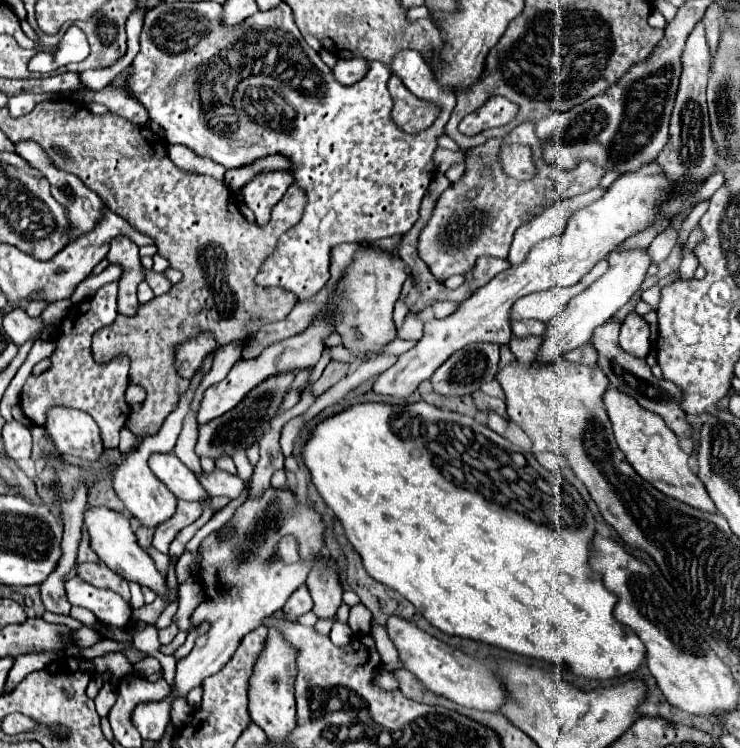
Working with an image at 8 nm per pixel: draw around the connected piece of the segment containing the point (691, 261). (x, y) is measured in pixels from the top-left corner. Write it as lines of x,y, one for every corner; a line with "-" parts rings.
682,243
682,253
684,253
684,263
680,265
680,273
684,275
682,280
690,280
690,277
694,277
694,271
696,271
696,267
698,267
698,259
694,257
694,253
690,253
686,247
684,247
684,243

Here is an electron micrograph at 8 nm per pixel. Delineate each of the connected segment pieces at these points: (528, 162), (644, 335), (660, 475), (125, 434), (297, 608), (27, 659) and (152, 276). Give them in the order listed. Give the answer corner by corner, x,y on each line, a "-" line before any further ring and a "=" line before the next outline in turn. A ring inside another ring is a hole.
510,147
504,149
500,155
500,161
504,165
504,171
516,179
532,179
536,169
534,169
534,161
530,157
530,149
528,147
=
636,311
628,313
622,321
620,347
636,357
646,357
650,351
650,325
=
608,387
604,393
604,405
608,411
608,417
612,421
614,437
620,447
620,451
626,455
628,463
634,467
634,471
644,477
650,485
654,485
664,495
670,495
686,505
692,505
702,511
716,511
712,499
708,497
704,483
694,475
688,461
690,457
682,451
678,437
668,429
664,419
652,411
646,411
642,405
636,405
634,397
628,397
624,391
616,387
=
122,427
122,431
120,431
120,447
118,447
120,453
130,451
134,447
134,443
136,443
136,435
130,433
126,427
=
302,585
300,589
296,589
296,593
292,593
292,597
284,605
284,613
286,613
286,617
290,621
296,619
302,613
308,613
310,609
312,609
312,597
310,597
306,585
=
48,653
48,655
22,655
22,657
18,657
18,659
14,661
14,667
12,667
10,673
8,673
8,679
12,681
12,689
14,689
28,673
38,671
38,669
42,669
44,665
48,665
50,659
52,659
52,653
=
148,271
148,273
146,273
146,281
148,281
148,285
152,287
154,295
162,295
162,293
166,293
168,287
172,287
172,283
170,283
164,275
154,273
154,271

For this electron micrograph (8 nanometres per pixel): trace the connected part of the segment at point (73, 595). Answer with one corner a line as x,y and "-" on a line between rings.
74,577
66,583
66,593
68,593
68,601
72,605
90,609
96,615
96,619
100,619
108,625
128,627
132,607
118,593
114,593
110,589
92,587
90,583
82,581
80,577

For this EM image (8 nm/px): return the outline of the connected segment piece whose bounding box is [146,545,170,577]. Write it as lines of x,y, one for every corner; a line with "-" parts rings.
148,547
146,549
148,551
148,555
154,559
154,563
156,563
156,569
166,577
168,575
168,565
170,565
170,557
168,555
164,555
164,553
160,553
156,547

